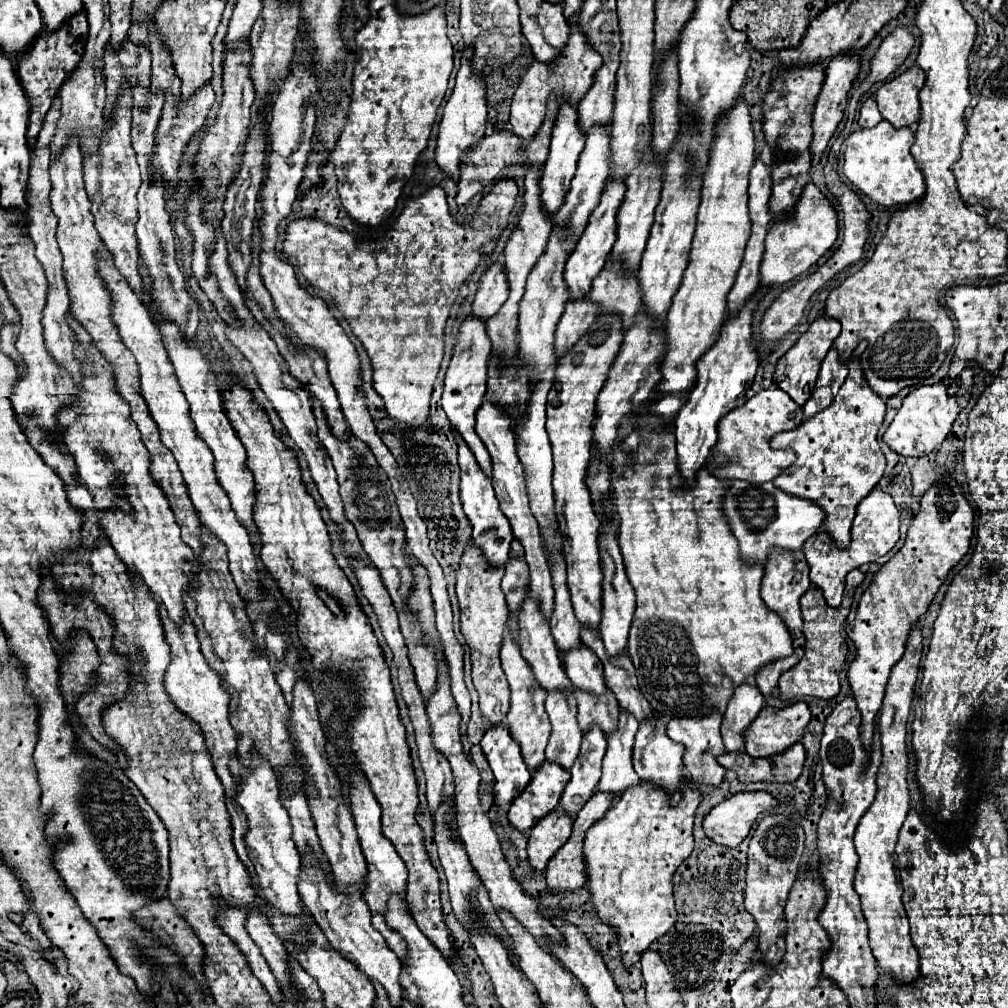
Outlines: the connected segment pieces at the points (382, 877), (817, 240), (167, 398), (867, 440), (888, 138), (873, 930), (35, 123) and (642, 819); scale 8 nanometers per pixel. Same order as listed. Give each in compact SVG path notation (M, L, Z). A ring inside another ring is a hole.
M353 764L347 768L347 782L351 786L349 790L349 800L351 800L351 812L355 818L355 826L357 826L357 834L359 834L359 844L363 850L363 856L367 860L367 892L363 892L365 902L369 904L369 910L373 912L373 926L383 934L383 938L387 940L389 948L393 948L393 952L403 960L403 956L407 954L407 946L405 940L393 932L387 924L385 924L385 904L387 898L397 892L401 894L401 898L405 898L405 884L407 884L407 868L405 862L399 858L399 854L395 852L393 844L381 834L381 808L379 802L375 800L371 788L369 788L369 780L367 776Z
M809 182L795 206L793 216L775 222L767 234L765 254L761 262L761 284L763 286L785 284L797 278L799 274L807 272L835 244L837 234L839 234L837 210L825 198L825 194L813 182Z
M101 248L97 252L97 272L111 296L111 306L113 306L113 322L119 330L119 336L123 338L123 344L133 352L133 356L137 358L139 364L139 376L141 376L141 396L147 402L149 414L151 418L157 422L159 434L161 434L161 442L163 446L167 446L177 464L179 470L183 474L183 480L187 484L191 502L195 506L195 510L199 512L201 522L227 546L227 556L229 556L229 570L233 574L233 580L239 588L239 594L243 600L253 602L253 600L263 600L263 592L261 592L261 584L259 584L259 574L257 574L257 560L253 556L253 548L249 542L249 534L243 528L243 524L239 524L231 502L225 494L225 490L221 488L217 476L215 476L215 468L213 468L213 454L207 448L207 444L203 444L203 440L199 440L197 432L195 432L195 424L191 424L191 416L189 416L189 404L179 388L177 376L173 372L173 364L167 356L167 350L163 346L159 328L155 326L155 322L149 316L149 310L143 306L143 302L139 300L139 296L131 290L131 286L127 284L127 280L121 276L121 272L117 270L117 266L113 264L113 256Z
M853 360L853 362L849 362L849 376L847 376L845 384L841 386L839 394L833 398L829 408L807 418L795 430L775 434L771 440L773 448L793 448L797 454L797 462L791 468L787 468L781 476L777 476L773 482L789 494L795 494L799 498L807 498L811 502L821 504L825 510L823 528L827 530L827 534L833 536L833 540L839 548L849 546L855 508L879 484L879 480L885 472L885 456L877 444L877 432L879 432L879 426L883 424L883 418L885 418L885 402L867 384L861 364L857 360Z
M887 120L879 122L873 128L857 130L847 138L843 154L845 156L843 172L861 192L865 192L873 202L881 206L891 208L919 200L921 196L925 196L925 178L909 152L913 142L915 138L909 128L897 130Z
M915 628L907 640L907 650L903 658L891 670L883 706L879 712L879 734L881 734L881 752L883 760L877 772L877 796L871 808L861 818L855 832L855 850L859 854L857 874L855 874L855 892L861 898L861 910L869 924L869 942L873 956L885 976L891 976L899 984L911 984L919 974L919 956L917 948L909 936L909 922L901 902L901 886L897 880L897 856L895 844L899 828L905 822L909 812L909 790L907 790L907 718L909 706L913 700L913 688L917 682L919 660L921 660L921 630Z
M83 10L79 16L71 16L71 20L67 20L67 24L63 24L63 28L57 28L55 32L43 32L43 36L39 36L39 40L35 40L35 48L31 48L31 52L27 52L27 56L23 56L23 60L17 60L21 86L31 102L31 116L29 116L29 130L27 130L29 146L33 146L37 140L37 134L43 126L45 112L49 110L53 96L59 92L65 78L75 70L77 62L81 60L87 32L89 32L87 12Z
M691 782L683 784L683 800L671 806L667 804L667 792L659 792L659 788L647 788L647 784L637 784L635 788L627 788L619 800L605 812L603 820L597 820L585 838L585 862L587 862L587 884L591 888L591 902L597 908L599 918L617 928L617 940L621 946L623 964L631 968L639 962L641 954L659 940L677 920L677 912L673 906L673 884L671 878L677 866L689 858L693 852L693 818L695 810L701 804L701 790L693 788Z

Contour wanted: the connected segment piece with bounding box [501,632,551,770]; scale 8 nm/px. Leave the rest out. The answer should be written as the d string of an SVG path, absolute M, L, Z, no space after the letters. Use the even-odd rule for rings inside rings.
M509 632L505 634L503 644L501 644L501 666L505 670L509 690L511 690L511 708L507 712L507 726L511 730L511 736L521 744L523 758L525 758L529 770L535 770L537 766L543 764L545 746L547 746L549 732L551 732L551 722L545 712L547 692L543 692L543 688L539 688L539 684L535 684L535 676L531 676L531 666L521 656L519 644L515 644L515 640L511 640Z

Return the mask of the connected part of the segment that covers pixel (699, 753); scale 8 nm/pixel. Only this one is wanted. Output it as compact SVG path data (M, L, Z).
M707 712L707 716L699 716L699 718L697 716L675 718L675 720L669 720L669 724L667 724L667 736L673 742L679 742L679 744L685 746L683 764L687 768L689 778L695 784L713 784L713 786L717 786L717 784L723 782L725 770L717 762L717 756L721 756L725 752L719 728L721 728L721 716L719 716L719 712Z

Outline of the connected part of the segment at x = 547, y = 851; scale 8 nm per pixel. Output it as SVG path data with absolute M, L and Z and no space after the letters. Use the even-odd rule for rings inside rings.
M561 808L551 810L539 824L529 830L529 862L535 870L545 870L547 860L559 850L573 828L573 818L563 814Z

